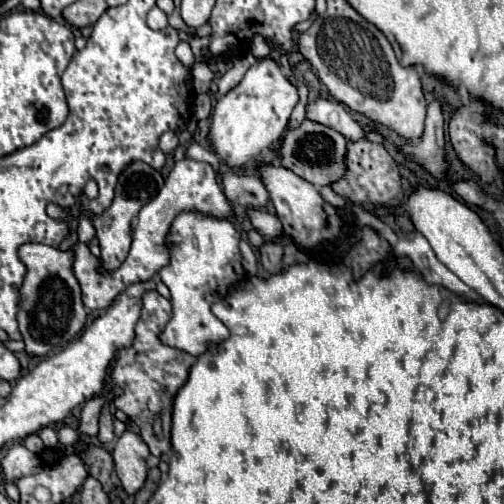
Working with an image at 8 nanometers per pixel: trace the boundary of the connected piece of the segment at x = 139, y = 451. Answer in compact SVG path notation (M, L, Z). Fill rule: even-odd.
M126 431L122 437L116 439L112 457L116 465L116 475L126 493L134 495L144 485L148 473L146 465L148 455L150 455L148 445L142 441L140 435Z

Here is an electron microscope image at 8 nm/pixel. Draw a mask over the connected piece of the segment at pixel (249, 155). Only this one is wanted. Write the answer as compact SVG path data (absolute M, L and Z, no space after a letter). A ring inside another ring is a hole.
M270 57L260 59L246 71L244 79L238 83L236 89L220 97L220 101L214 107L206 139L214 149L214 153L230 169L244 167L248 161L258 159L264 149L268 149L282 137L296 103L298 103L298 91L282 75L280 67Z

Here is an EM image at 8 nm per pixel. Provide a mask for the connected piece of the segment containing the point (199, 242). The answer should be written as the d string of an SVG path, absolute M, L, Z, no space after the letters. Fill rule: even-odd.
M182 213L176 217L168 241L172 245L172 257L170 265L160 271L160 279L172 293L170 301L174 315L162 333L162 341L198 357L212 345L230 337L230 331L210 311L210 307L214 301L222 299L236 281L246 277L238 247L240 233L230 221L214 221L210 217L202 217L202 213Z

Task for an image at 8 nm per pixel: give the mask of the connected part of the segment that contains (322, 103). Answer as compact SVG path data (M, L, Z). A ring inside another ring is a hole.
M316 99L306 105L306 119L312 119L316 123L322 123L338 133L342 133L348 141L360 141L366 139L366 129L352 119L352 115L346 111L346 107L332 99Z

